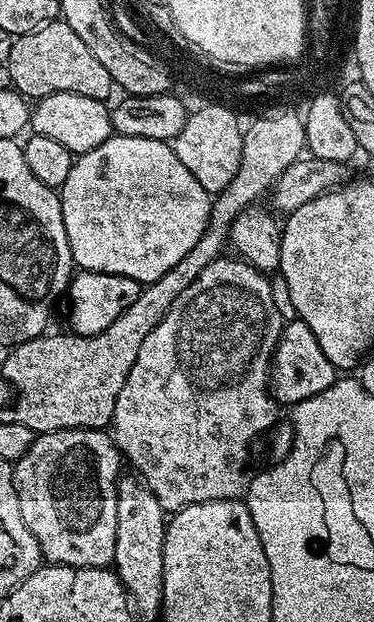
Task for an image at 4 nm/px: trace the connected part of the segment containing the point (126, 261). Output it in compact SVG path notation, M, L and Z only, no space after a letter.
M114 134L108 140L104 140L104 144L77 155L72 164L72 172L68 172L68 180L64 180L64 184L60 187L60 197L64 212L64 232L68 236L70 255L75 267L79 271L87 270L88 272L128 276L143 284L160 280L160 276L164 276L164 272L176 268L176 264L180 264L180 260L184 260L184 256L188 256L188 252L192 252L192 248L196 248L196 240L200 240L200 236L204 236L204 228L210 218L212 201L212 195L204 188L200 188L200 180L196 180L196 176L192 176L192 172L188 172L188 168L184 168L184 164L180 164L180 160L176 160L176 152L170 142L148 140L140 136L124 136L123 134Z

